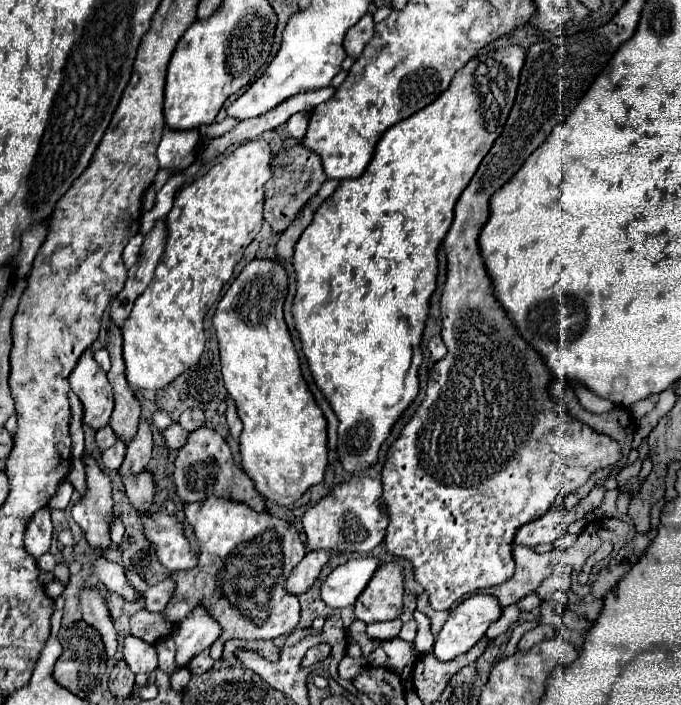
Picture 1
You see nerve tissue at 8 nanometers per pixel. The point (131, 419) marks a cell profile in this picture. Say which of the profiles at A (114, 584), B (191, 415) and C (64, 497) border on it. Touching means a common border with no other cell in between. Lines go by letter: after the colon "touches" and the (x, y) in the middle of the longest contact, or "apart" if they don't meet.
A: apart
B: apart
C: apart

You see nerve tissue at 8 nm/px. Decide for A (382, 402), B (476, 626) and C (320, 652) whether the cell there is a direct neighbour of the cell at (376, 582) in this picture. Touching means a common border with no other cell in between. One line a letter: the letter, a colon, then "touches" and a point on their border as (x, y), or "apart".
A: apart
B: apart
C: apart

